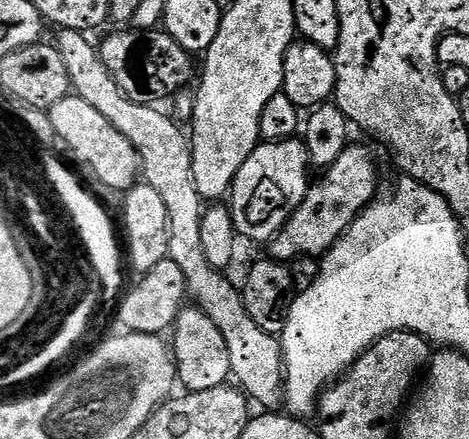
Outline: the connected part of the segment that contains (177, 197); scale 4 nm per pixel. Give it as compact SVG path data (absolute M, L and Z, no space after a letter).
M60 30L57 35L57 38L54 39L54 45L66 63L66 72L72 81L75 97L86 100L86 104L98 108L98 112L102 112L102 116L106 116L106 120L110 120L110 124L114 124L114 128L118 128L118 132L122 132L122 136L126 136L126 140L130 140L130 144L134 144L140 157L140 173L143 181L150 188L154 188L158 192L158 196L162 196L162 201L166 203L168 257L174 260L174 264L178 264L178 268L182 268L182 276L186 276L191 297L193 299L196 297L195 305L202 312L206 312L206 316L210 316L210 320L214 320L218 332L222 332L222 336L226 340L226 348L230 352L230 368L235 385L243 390L255 405L257 402L258 405L264 406L260 408L265 411L279 411L284 406L284 360L280 352L280 339L270 332L262 332L262 328L258 328L258 324L254 324L254 320L250 320L250 312L246 312L243 293L237 287L235 290L231 280L227 278L229 275L214 269L210 260L206 260L206 252L202 252L202 220L206 206L194 184L192 143L185 127L183 130L170 115L156 110L160 108L155 105L135 102L126 97L122 88L118 88L114 76L110 76L110 72L106 72L106 64L100 58L97 43L95 41L92 43L88 39L91 37L87 33L78 30Z

